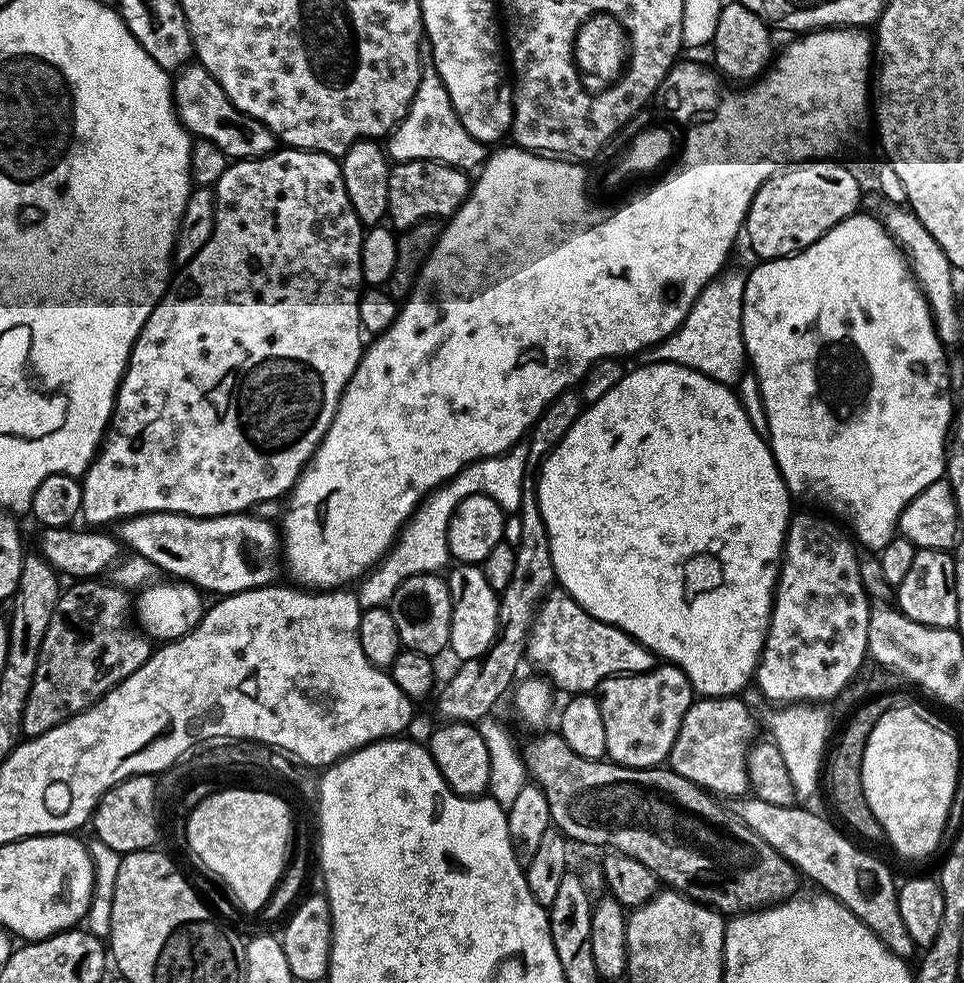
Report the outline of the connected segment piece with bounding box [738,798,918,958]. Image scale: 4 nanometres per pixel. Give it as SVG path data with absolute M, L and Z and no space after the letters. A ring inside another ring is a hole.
M744 798L739 801L738 815L746 827L751 829L758 838L762 838L771 848L776 848L782 858L786 858L796 867L801 877L809 876L817 889L836 897L841 904L846 905L856 917L862 921L886 947L895 954L905 958L915 957L918 945L906 930L906 922L902 922L902 914L898 910L898 880L892 877L892 872L876 856L863 852L856 844L851 844L830 821L816 812L801 806L774 806L774 802L762 802L755 798Z

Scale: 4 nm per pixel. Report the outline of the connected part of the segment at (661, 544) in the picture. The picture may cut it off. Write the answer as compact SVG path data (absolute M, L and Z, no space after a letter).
M651 363L633 372L631 369L604 397L589 403L543 461L544 469L536 484L536 493L548 531L552 565L563 591L573 596L594 618L631 633L635 640L651 648L653 653L660 655L661 652L668 659L665 661L686 673L688 681L701 697L736 696L755 677L760 655L764 652L784 542L788 539L788 525L794 515L793 497L772 456L769 441L754 430L740 397L729 385L720 384L706 374L681 364Z

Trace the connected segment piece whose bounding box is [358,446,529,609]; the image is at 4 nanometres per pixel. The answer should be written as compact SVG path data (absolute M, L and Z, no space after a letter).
M517 446L499 456L487 456L485 460L476 460L473 464L466 465L453 480L441 484L435 492L429 492L417 508L415 516L401 528L400 535L388 555L359 581L361 609L385 607L391 601L394 590L398 590L398 586L402 586L406 578L427 572L436 574L449 567L448 527L452 515L462 502L466 502L466 498L481 492L484 496L494 497L505 510L519 509L524 498L524 471L528 468L529 460L526 452L524 457L522 449L523 447Z

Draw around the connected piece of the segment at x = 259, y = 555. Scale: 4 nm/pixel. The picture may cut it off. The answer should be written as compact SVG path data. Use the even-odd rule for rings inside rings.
M147 512L119 521L114 528L121 545L135 555L150 558L161 573L169 572L169 577L180 582L196 585L208 592L220 592L221 597L233 596L251 588L266 588L282 572L282 536L277 525L248 512L231 512L225 516L187 516L177 512Z

